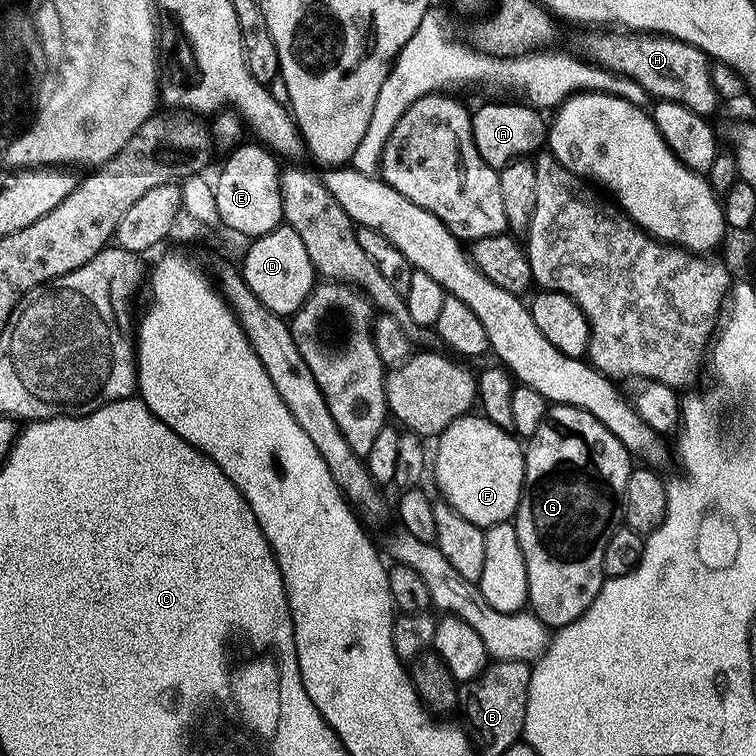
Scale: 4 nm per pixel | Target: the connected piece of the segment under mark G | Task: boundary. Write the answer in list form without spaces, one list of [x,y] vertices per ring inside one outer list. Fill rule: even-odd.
[[[554,404],[542,418],[542,426],[527,441],[524,448],[524,490],[520,493],[520,505],[516,507],[514,523],[518,534],[518,546],[522,546],[522,558],[526,558],[526,582],[528,603],[532,615],[549,629],[561,628],[574,622],[598,598],[605,582],[602,570],[602,554],[606,542],[622,524],[622,501],[626,482],[634,467],[633,457],[590,414],[569,404]]]

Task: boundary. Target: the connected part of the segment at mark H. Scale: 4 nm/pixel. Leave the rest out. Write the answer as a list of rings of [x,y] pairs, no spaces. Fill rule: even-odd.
[[[596,30],[593,36],[584,40],[583,55],[589,61],[619,76],[630,78],[646,90],[649,97],[656,100],[669,100],[694,110],[694,114],[705,118],[718,105],[714,82],[710,82],[712,64],[710,57],[701,48],[690,46],[672,36],[661,36],[651,32],[631,30]]]

